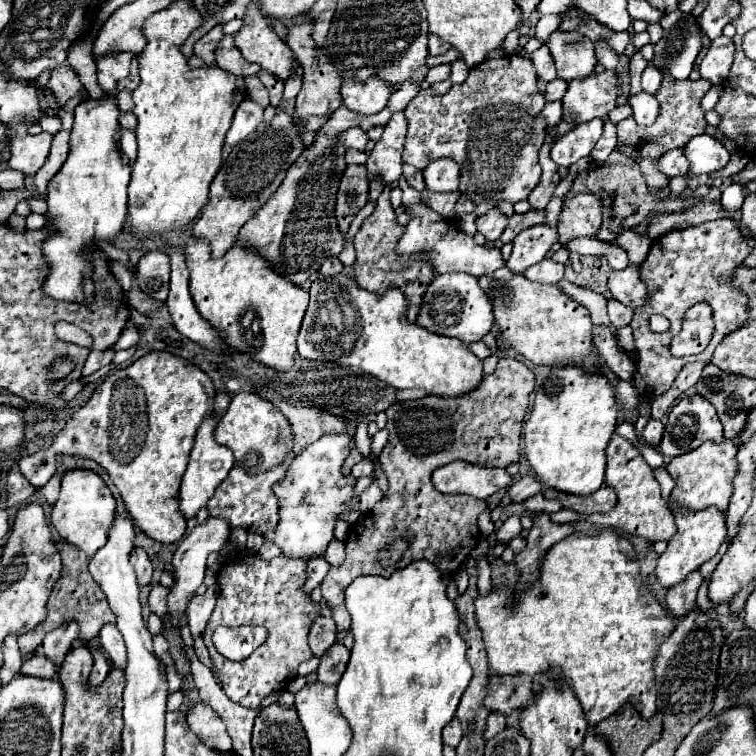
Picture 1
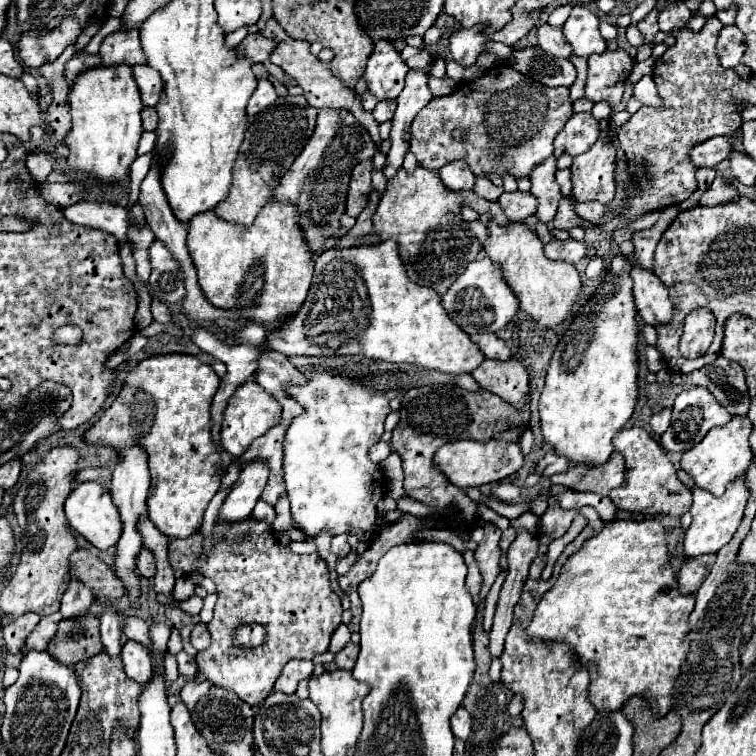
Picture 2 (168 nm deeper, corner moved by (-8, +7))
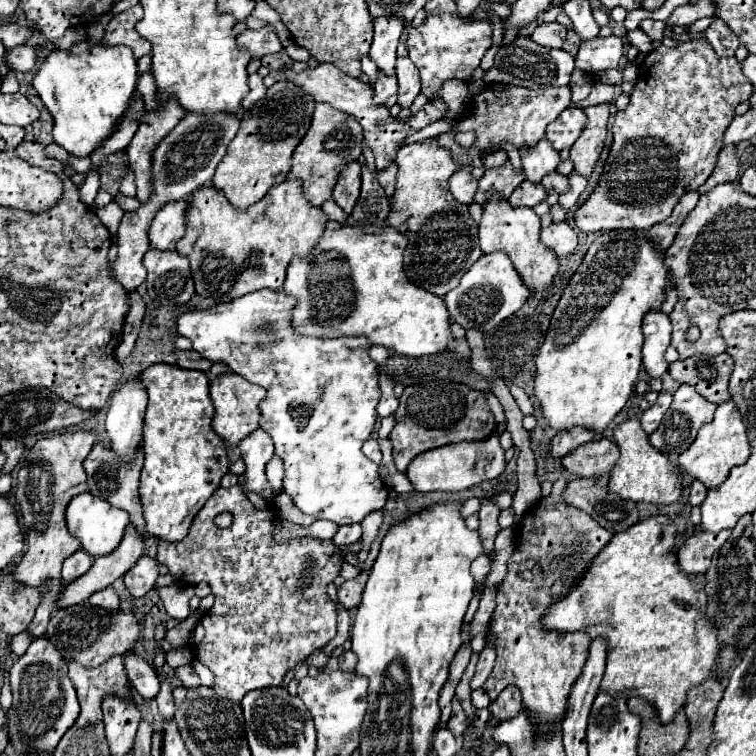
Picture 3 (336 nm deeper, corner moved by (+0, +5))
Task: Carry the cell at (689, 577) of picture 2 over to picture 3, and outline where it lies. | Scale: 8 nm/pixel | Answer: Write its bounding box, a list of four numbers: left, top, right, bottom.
[679,531,729,573]

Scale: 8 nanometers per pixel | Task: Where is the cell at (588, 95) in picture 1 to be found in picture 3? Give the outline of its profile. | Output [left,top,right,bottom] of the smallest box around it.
[575,35,623,73]

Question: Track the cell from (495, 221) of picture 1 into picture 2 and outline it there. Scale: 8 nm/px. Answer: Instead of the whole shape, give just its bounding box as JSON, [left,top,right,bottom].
[497,193,537,221]

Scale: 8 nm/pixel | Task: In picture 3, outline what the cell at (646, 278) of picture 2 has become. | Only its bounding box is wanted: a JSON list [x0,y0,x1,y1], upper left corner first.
[643,311,671,377]

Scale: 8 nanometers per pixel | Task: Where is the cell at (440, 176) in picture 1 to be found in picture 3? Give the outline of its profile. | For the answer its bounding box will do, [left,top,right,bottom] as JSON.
[449,169,477,205]

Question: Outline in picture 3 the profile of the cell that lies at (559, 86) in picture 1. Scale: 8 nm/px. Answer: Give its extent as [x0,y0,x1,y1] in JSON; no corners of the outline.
[485,37,573,89]

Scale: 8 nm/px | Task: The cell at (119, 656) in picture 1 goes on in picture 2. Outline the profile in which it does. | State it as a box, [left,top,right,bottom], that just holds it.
[121,641,153,683]

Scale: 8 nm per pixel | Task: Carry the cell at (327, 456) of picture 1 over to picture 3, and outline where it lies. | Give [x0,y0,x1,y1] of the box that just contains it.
[177,289,387,525]

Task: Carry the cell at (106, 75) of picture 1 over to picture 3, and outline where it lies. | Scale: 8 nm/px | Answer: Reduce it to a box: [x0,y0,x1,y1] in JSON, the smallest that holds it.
[103,5,151,57]

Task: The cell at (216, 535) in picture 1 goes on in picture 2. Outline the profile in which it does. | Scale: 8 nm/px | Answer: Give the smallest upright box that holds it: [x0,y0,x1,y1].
[217,465,265,523]

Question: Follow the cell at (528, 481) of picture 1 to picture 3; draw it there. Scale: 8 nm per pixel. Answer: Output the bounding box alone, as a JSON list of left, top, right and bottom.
[551,427,597,457]

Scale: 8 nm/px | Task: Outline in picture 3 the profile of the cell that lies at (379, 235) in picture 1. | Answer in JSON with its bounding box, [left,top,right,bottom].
[387,139,483,297]

